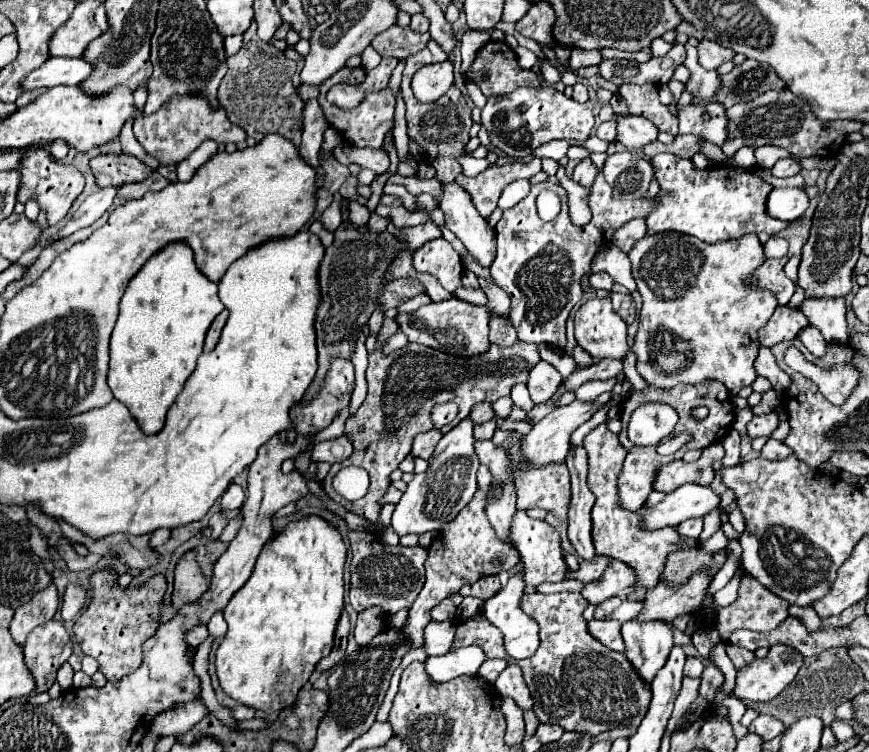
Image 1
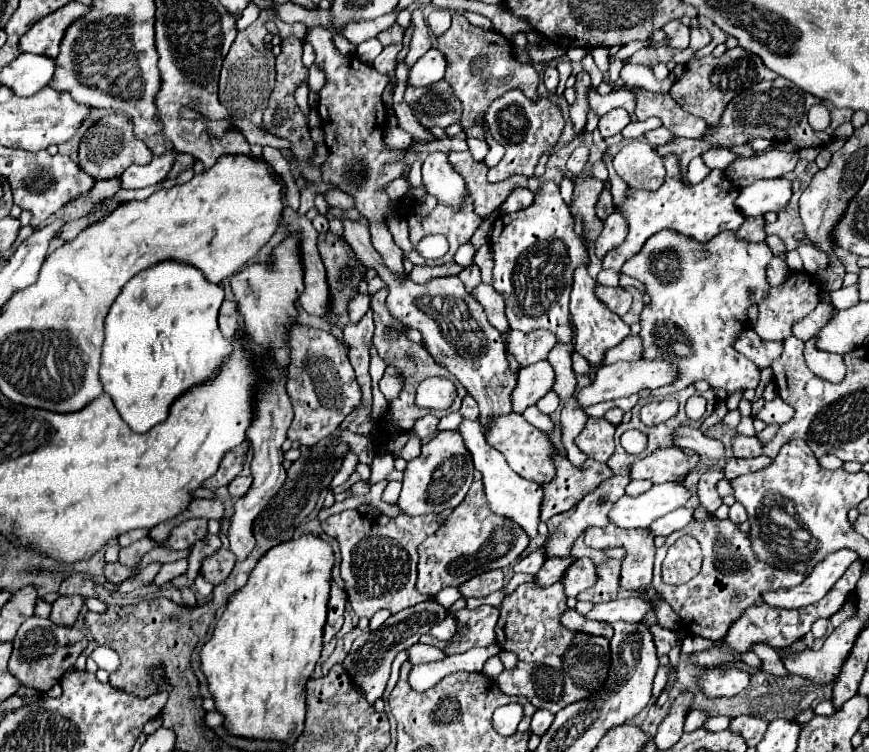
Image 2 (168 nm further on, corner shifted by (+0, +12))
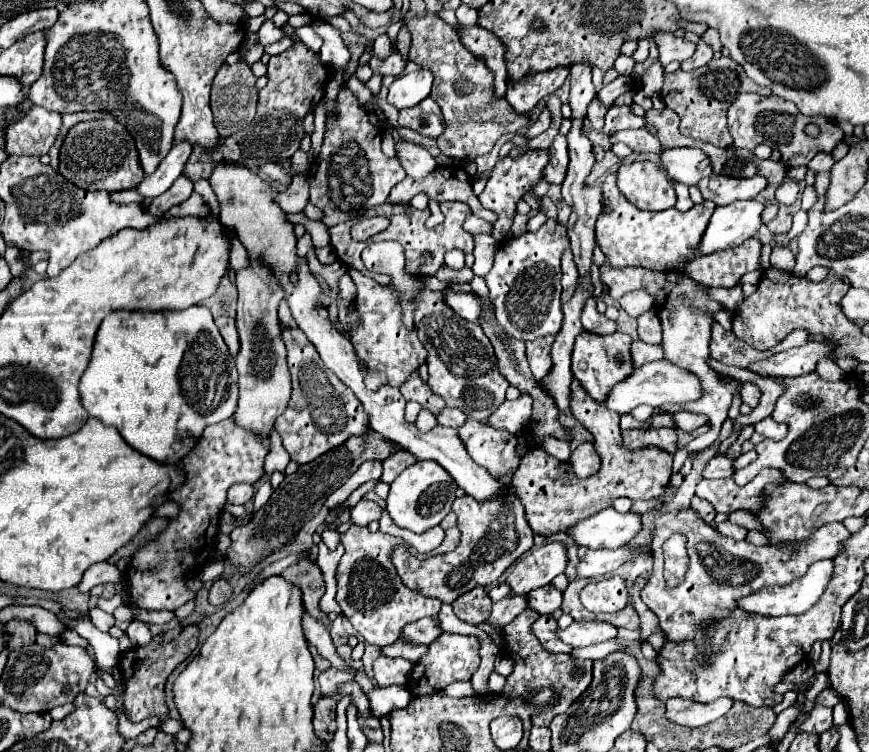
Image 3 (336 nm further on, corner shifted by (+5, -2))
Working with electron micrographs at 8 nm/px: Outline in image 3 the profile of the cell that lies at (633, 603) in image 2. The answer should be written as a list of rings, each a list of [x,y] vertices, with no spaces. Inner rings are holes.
[[[573,621],[567,629],[557,629],[557,637],[571,647],[587,647],[609,641],[617,635],[617,627],[597,621]]]

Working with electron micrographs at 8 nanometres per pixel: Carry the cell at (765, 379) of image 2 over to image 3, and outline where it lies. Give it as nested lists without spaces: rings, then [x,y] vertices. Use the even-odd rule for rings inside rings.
[[[725,455],[713,457],[703,469],[703,479],[721,479],[731,475],[733,475],[733,461],[727,459]]]

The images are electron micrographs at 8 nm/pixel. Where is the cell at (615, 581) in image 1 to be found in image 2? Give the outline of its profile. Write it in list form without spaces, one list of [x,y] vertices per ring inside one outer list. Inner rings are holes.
[[[582,557],[578,559],[562,577],[564,581],[564,589],[568,597],[576,597],[578,593],[582,593],[584,589],[588,589],[590,585],[594,585],[598,581],[598,567],[594,563],[594,559],[590,557]]]

